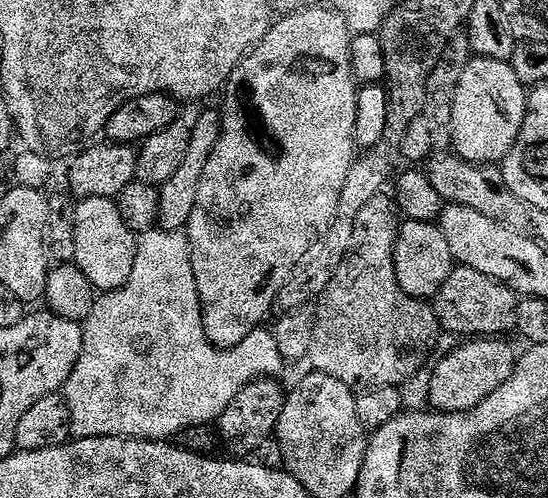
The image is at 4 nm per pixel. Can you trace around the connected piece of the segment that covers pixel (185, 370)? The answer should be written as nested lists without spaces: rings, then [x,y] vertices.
[[[148,230],[146,235],[138,239],[135,248],[135,263],[133,272],[129,280],[120,290],[106,291],[96,301],[93,312],[82,323],[83,328],[83,347],[81,356],[69,376],[66,386],[61,393],[67,399],[69,412],[71,413],[71,432],[75,438],[146,438],[148,440],[171,440],[182,435],[185,428],[193,424],[211,424],[218,419],[223,410],[245,388],[257,378],[274,378],[280,377],[285,360],[277,348],[277,340],[270,329],[260,328],[252,332],[241,345],[236,346],[233,350],[219,350],[205,336],[203,327],[203,309],[199,303],[199,293],[197,292],[197,280],[193,276],[193,264],[186,237],[181,236],[178,230]]]

